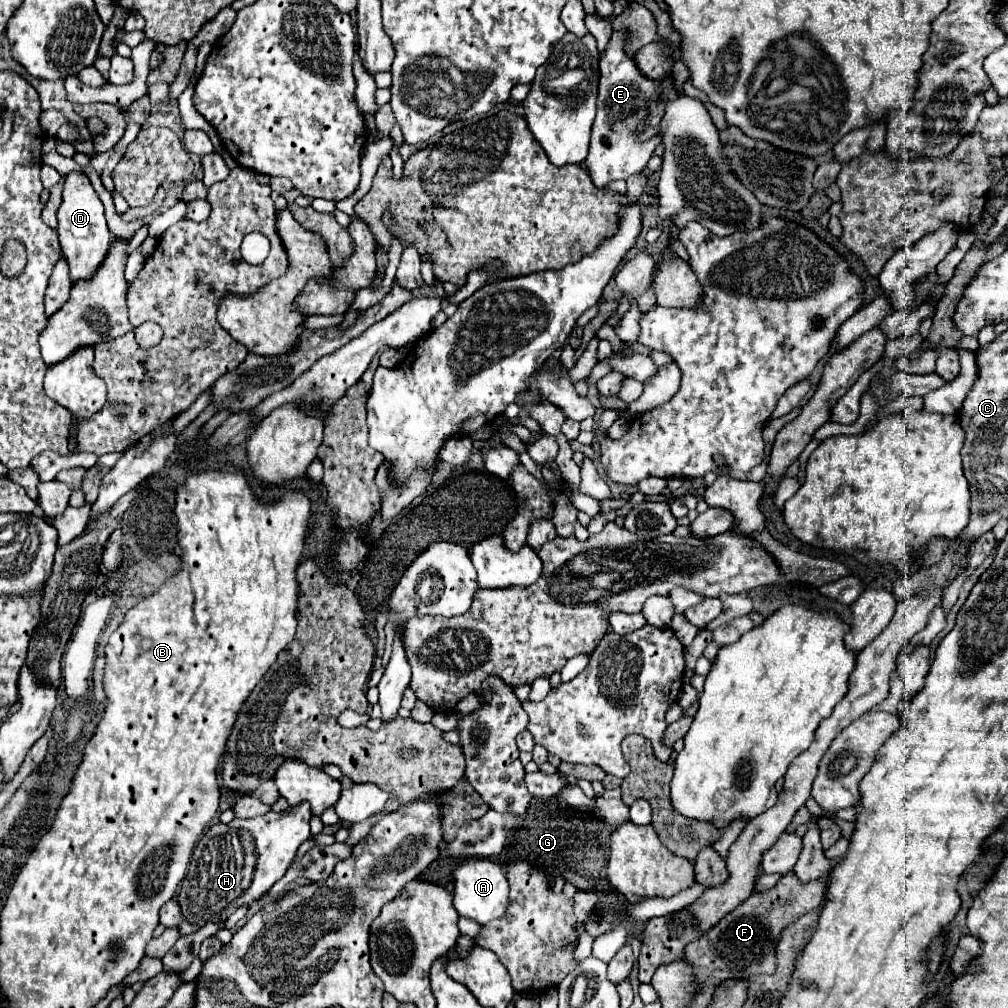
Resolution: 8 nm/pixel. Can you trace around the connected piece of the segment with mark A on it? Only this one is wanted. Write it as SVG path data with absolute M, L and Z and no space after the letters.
M472 859L462 863L454 871L454 907L462 917L474 919L480 925L486 925L492 919L500 919L506 915L508 907L508 879L500 865L486 859Z

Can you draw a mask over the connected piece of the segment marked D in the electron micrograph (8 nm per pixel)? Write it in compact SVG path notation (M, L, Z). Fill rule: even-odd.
M70 171L66 175L64 191L62 191L62 205L58 209L58 235L60 235L62 253L70 265L72 281L88 279L106 257L106 251L110 245L110 229L104 219L104 205L98 199L84 171Z

